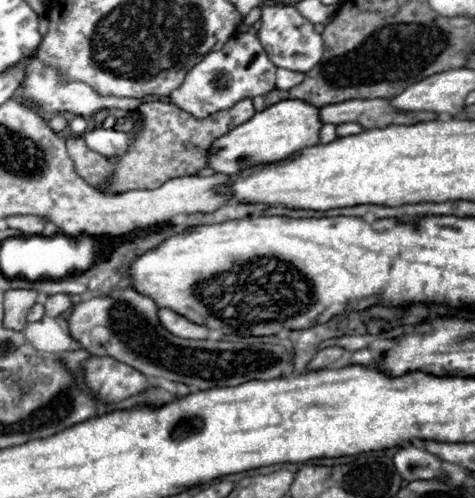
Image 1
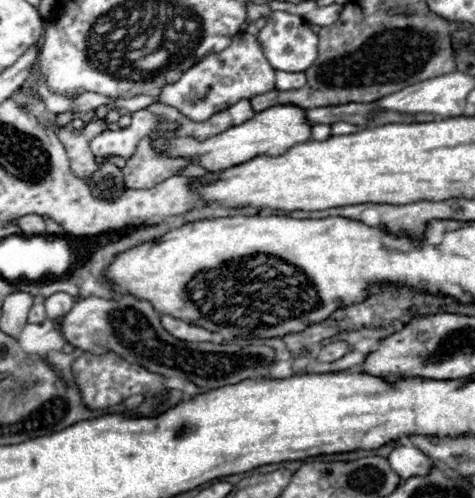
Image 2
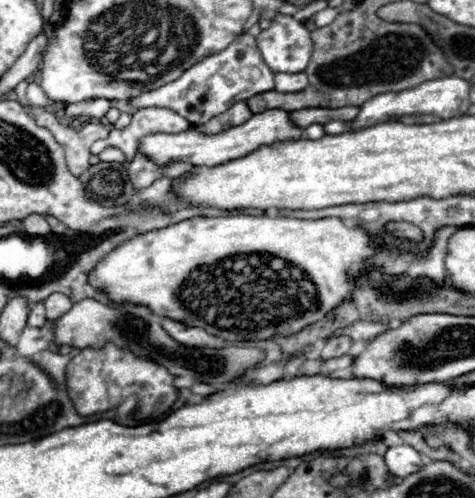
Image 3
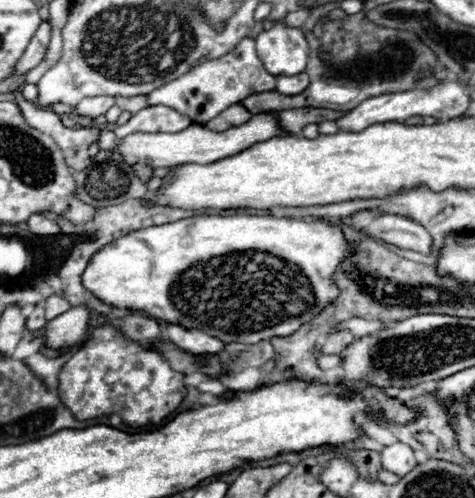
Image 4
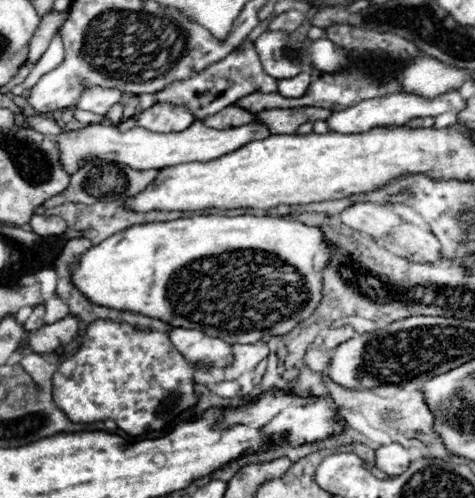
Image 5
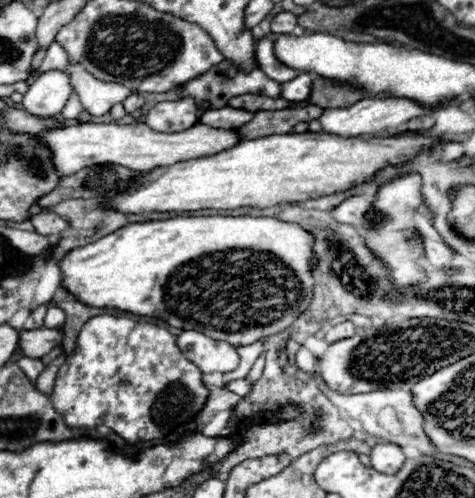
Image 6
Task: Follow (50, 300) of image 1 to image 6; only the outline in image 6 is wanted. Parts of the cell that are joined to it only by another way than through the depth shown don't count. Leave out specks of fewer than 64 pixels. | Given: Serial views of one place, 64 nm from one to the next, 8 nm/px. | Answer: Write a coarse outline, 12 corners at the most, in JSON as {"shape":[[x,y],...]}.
{"shape":[[50,302],[44,326],[58,328],[66,320],[64,310]]}

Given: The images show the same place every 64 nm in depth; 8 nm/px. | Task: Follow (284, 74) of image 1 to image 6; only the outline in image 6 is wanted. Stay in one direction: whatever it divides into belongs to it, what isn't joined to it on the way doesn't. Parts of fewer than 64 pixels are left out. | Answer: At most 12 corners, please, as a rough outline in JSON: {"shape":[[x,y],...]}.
{"shape":[[300,72],[282,84],[282,98],[302,104],[308,100],[312,74]]}

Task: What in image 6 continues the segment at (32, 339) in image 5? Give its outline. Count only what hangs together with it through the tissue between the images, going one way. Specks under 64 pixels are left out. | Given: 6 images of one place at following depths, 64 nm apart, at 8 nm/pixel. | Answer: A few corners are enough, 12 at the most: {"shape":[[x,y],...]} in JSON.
{"shape":[[62,328],[20,332],[20,350],[42,358],[64,340]]}

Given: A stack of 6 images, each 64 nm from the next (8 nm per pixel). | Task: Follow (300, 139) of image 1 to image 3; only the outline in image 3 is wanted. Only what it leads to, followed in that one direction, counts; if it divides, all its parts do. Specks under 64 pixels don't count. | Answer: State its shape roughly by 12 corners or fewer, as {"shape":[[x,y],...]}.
{"shape":[[272,108],[214,136],[144,136],[158,164],[220,166],[260,146],[300,140],[288,110]]}

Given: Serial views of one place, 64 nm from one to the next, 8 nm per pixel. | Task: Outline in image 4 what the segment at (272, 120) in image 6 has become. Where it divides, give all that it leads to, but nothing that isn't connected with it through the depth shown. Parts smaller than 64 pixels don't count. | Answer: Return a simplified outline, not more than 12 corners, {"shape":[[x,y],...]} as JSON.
{"shape":[[326,108],[278,112],[288,134],[300,134],[310,122],[338,120],[346,112]]}

